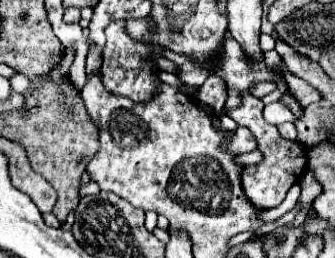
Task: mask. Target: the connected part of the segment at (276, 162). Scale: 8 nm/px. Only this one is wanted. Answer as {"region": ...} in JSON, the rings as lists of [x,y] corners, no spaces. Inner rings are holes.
{"region":[[[242,94],[244,100],[242,104],[230,112],[230,118],[234,118],[238,122],[238,126],[246,126],[258,140],[258,148],[262,150],[264,154],[264,162],[258,164],[258,166],[246,166],[244,172],[242,172],[242,186],[244,186],[244,192],[248,196],[248,200],[258,206],[258,208],[274,208],[278,206],[288,188],[298,182],[298,178],[302,176],[304,168],[306,168],[306,148],[300,144],[300,142],[292,142],[292,140],[286,140],[278,134],[276,126],[270,126],[264,118],[262,118],[262,110],[264,110],[264,104],[262,100],[254,98],[252,94]]]}

